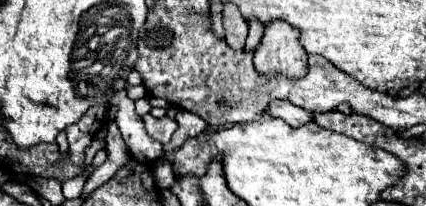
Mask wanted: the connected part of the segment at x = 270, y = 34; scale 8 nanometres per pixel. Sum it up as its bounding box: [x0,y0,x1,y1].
[254,19,308,77]

